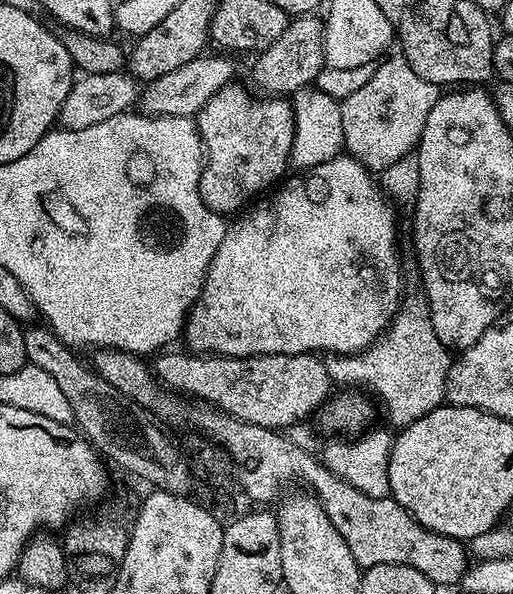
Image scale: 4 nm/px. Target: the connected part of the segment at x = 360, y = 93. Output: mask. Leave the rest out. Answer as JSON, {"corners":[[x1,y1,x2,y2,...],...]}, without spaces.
{"corners":[[403,55,388,59,361,87,343,96,342,137,344,151,373,173,380,173,399,158,413,154,420,145,426,117,432,115,442,91,410,69]]}

